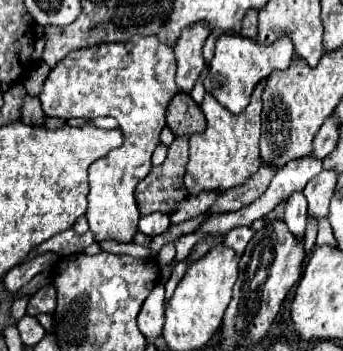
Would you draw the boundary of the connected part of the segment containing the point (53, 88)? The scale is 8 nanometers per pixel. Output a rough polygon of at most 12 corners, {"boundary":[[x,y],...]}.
{"boundary":[[158,36],[70,53],[40,92],[54,118],[112,116],[90,166],[96,242],[132,242],[136,184],[178,94]]}

